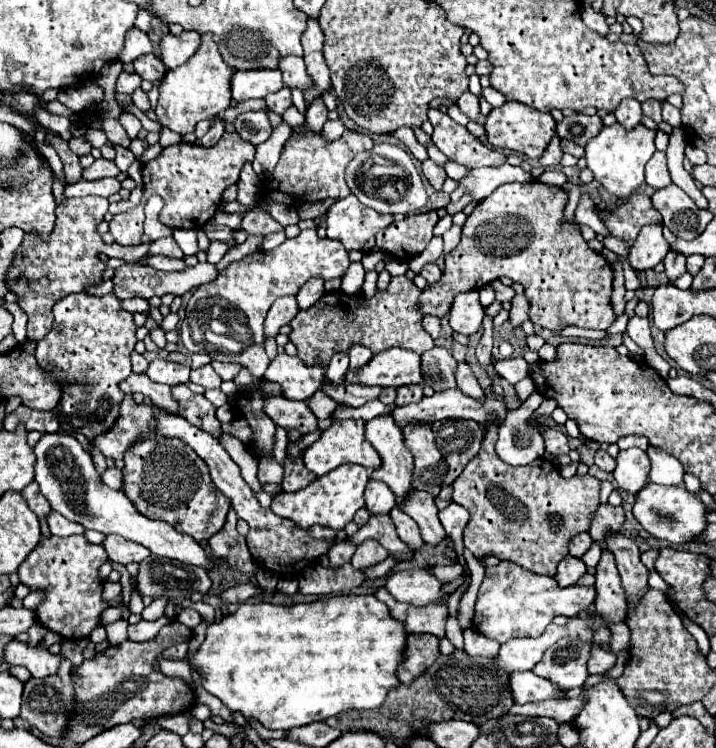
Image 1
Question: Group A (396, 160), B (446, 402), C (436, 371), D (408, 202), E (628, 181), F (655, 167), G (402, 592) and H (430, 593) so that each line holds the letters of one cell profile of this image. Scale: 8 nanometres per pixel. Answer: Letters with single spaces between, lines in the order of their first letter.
A D
B
C
E
F
G H

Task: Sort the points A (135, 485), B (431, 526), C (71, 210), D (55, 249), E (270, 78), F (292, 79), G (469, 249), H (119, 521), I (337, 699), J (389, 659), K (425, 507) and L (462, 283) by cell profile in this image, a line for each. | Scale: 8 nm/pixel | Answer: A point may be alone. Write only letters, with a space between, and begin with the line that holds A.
A
B K
C D
E
F
G L
H
I J

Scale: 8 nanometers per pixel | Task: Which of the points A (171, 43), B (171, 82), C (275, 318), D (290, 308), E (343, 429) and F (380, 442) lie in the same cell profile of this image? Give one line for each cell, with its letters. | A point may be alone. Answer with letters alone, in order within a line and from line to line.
A
B
C D
E
F

